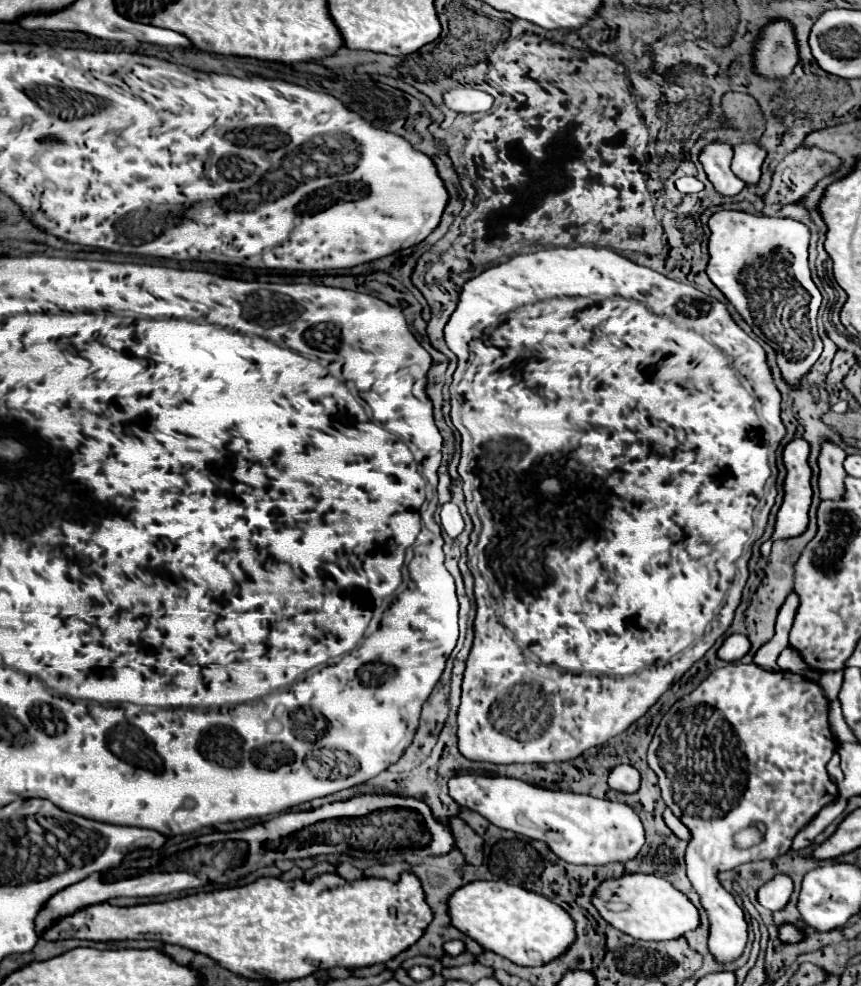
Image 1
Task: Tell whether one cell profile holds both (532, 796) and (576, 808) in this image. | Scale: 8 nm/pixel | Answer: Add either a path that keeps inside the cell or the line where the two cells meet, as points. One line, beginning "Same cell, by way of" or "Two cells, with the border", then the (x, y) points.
Same cell, by way of (556, 803)

